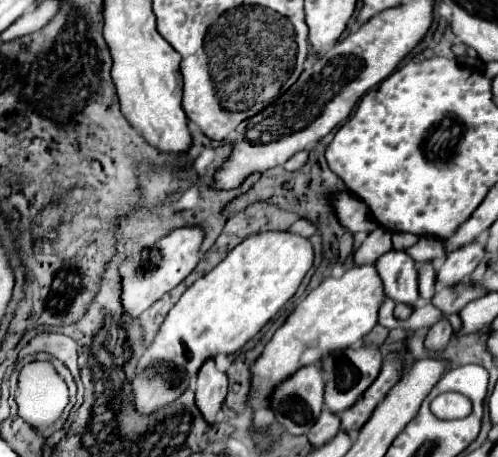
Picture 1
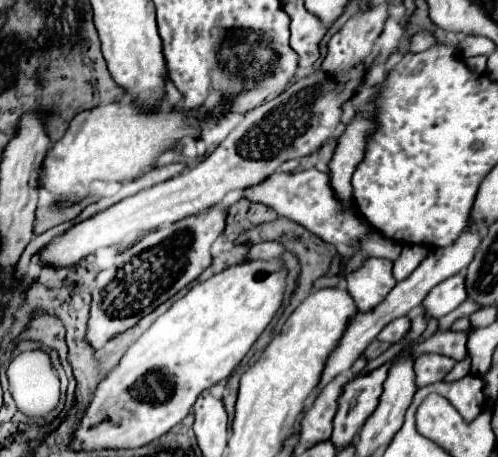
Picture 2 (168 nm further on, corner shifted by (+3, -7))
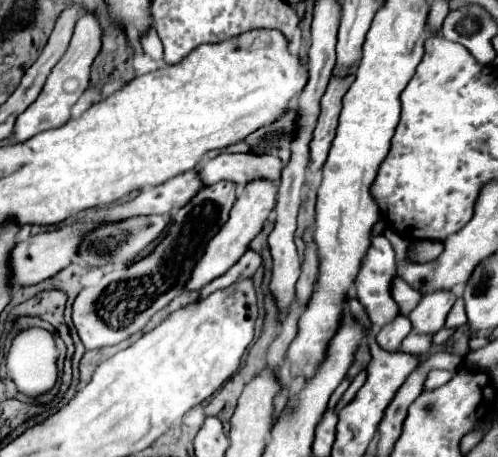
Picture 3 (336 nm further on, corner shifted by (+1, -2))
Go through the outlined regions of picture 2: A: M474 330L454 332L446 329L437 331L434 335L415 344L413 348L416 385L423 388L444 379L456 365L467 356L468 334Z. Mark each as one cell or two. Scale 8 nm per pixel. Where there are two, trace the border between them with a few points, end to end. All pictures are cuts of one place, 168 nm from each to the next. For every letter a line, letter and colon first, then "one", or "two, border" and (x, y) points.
A: two, border (414, 358), (420, 353), (435, 352), (447, 355), (455, 361)

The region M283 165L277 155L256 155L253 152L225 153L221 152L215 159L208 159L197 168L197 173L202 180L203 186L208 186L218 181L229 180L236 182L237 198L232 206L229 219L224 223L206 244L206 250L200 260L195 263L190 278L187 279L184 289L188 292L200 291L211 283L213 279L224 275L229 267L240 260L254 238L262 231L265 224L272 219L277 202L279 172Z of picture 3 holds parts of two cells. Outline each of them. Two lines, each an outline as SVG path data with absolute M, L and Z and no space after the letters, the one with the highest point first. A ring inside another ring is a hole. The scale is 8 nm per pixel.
M221 152L215 159L204 161L204 164L197 168L197 173L203 186L229 180L236 182L237 188L241 189L243 184L255 177L269 177L278 181L282 168L283 165L277 155Z
M255 177L243 184L243 188L238 189L237 198L232 206L229 219L224 223L206 244L206 250L200 260L195 263L190 278L187 279L184 289L188 292L200 291L211 283L213 279L224 275L229 267L235 265L240 260L254 238L262 231L265 224L272 219L277 202L278 181L269 177Z

